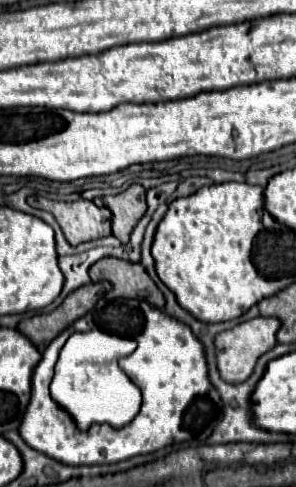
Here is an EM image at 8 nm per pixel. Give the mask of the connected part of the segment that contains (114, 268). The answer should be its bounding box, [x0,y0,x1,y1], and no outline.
[89,256,165,308]

